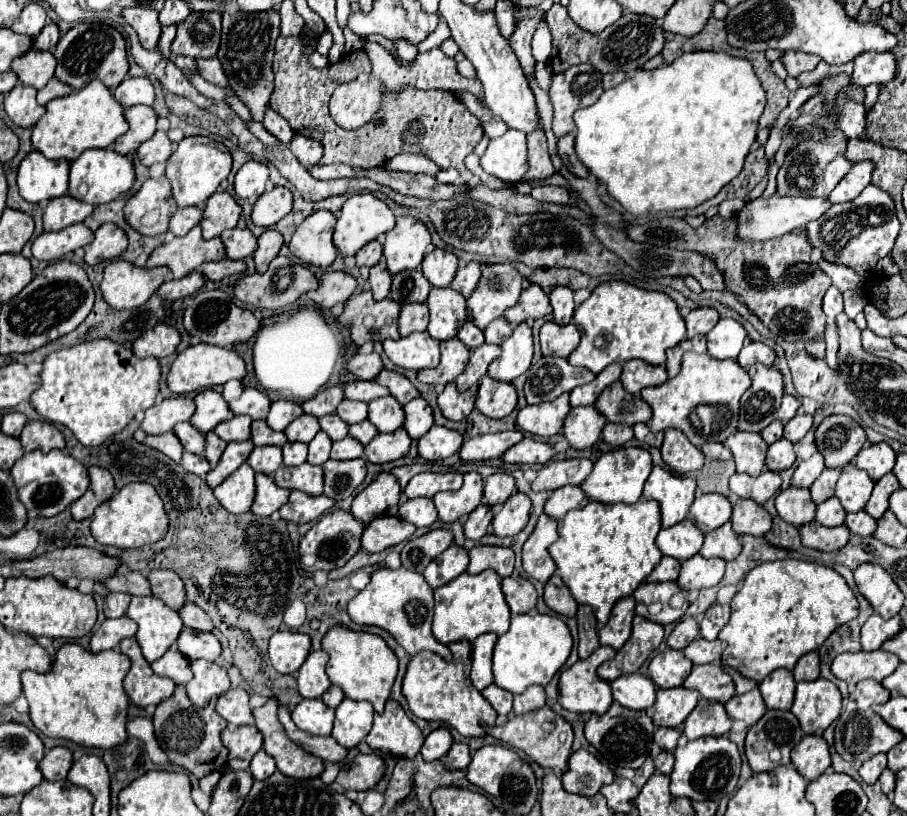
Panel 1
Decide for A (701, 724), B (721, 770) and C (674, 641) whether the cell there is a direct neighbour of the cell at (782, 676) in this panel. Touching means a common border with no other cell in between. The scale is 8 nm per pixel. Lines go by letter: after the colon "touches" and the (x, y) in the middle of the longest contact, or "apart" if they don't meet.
A: apart
B: apart
C: apart

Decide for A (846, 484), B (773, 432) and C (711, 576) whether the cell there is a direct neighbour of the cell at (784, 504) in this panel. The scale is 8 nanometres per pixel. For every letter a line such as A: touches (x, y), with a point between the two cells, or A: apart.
A: apart
B: apart
C: apart

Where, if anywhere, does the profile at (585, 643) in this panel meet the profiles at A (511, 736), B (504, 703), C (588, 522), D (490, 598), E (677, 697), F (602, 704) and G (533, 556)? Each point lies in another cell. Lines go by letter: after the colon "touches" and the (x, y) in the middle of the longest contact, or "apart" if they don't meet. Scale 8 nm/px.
A: apart
B: apart
C: touches (592, 611)
D: apart
E: apart
F: touches (591, 653)
G: apart

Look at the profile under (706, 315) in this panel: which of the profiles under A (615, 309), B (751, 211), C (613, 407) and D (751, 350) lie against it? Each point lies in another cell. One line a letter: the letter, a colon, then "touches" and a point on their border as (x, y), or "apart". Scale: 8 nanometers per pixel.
A: touches (685, 326)
B: apart
C: apart
D: apart

